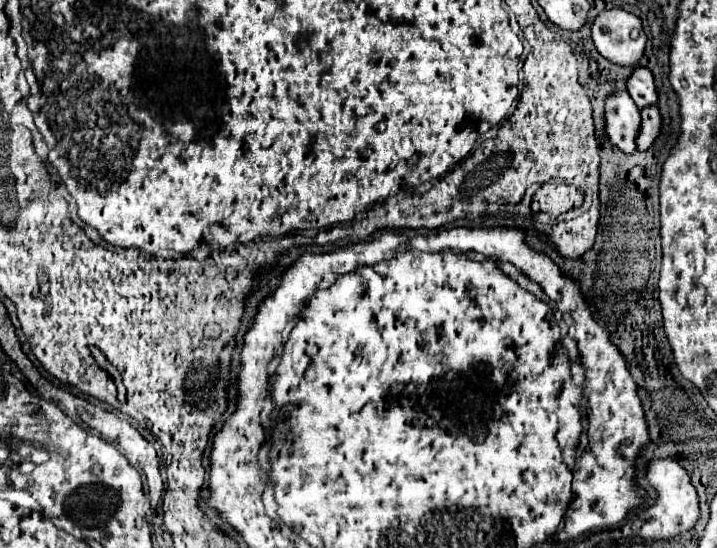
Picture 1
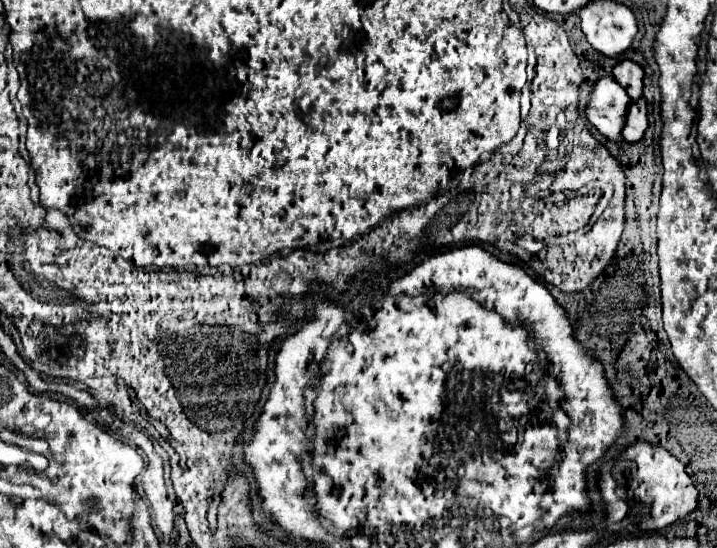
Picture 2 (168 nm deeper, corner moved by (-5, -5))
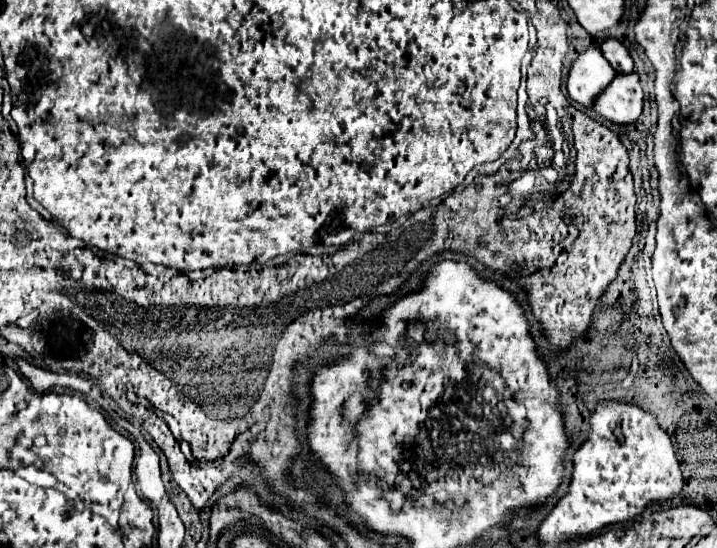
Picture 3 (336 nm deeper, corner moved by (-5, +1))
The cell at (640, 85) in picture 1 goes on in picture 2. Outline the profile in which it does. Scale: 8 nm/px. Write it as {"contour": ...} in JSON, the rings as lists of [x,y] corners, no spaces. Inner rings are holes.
{"contour":[[[625,59],[621,61],[615,69],[613,69],[613,77],[615,81],[627,91],[627,95],[635,101],[635,99],[641,99],[643,97],[643,79],[645,79],[645,73],[641,69],[641,65]]]}

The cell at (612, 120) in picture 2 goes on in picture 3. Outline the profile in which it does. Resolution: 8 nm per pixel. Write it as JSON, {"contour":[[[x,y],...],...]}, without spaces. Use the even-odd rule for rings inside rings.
{"contour":[[[591,47],[591,49],[579,53],[569,63],[569,73],[567,73],[569,97],[583,107],[591,107],[591,105],[587,105],[587,101],[591,101],[591,97],[595,97],[595,93],[599,93],[599,89],[603,89],[603,85],[607,85],[607,81],[611,81],[611,75],[615,75],[615,69],[611,69],[611,65],[605,61],[605,57],[601,55],[599,49]]]}

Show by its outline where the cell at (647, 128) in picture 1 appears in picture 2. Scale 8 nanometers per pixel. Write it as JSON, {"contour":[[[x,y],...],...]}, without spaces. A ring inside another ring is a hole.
{"contour":[[[645,99],[633,101],[631,107],[629,107],[627,127],[623,129],[623,137],[627,139],[627,143],[637,143],[637,141],[643,139],[647,127],[649,127],[649,119],[647,119],[647,103],[645,103]]]}

